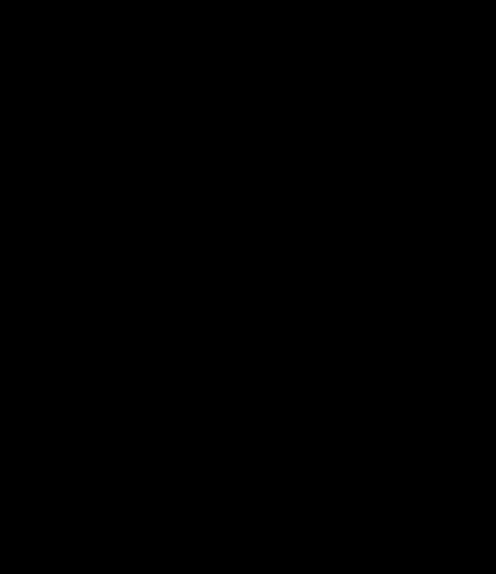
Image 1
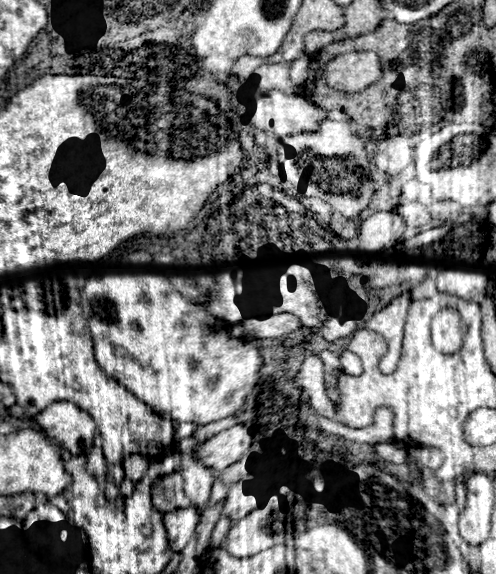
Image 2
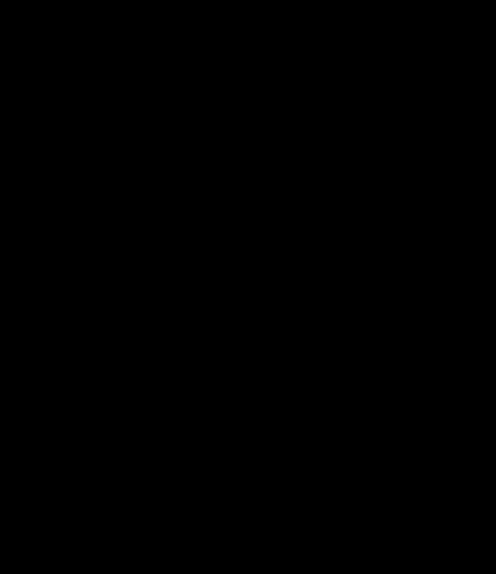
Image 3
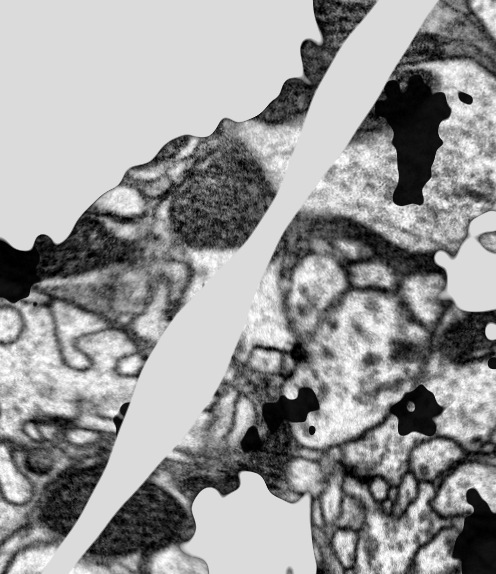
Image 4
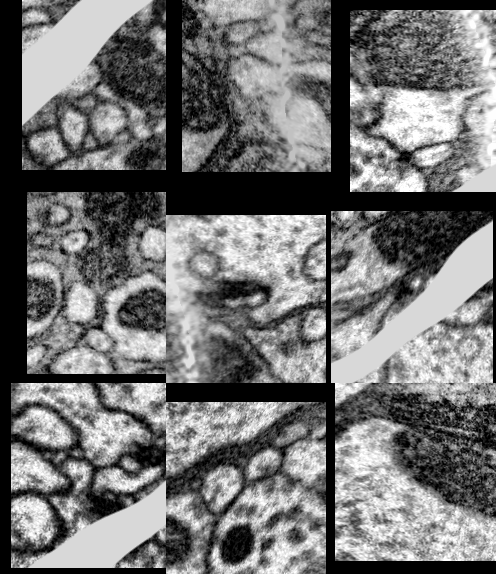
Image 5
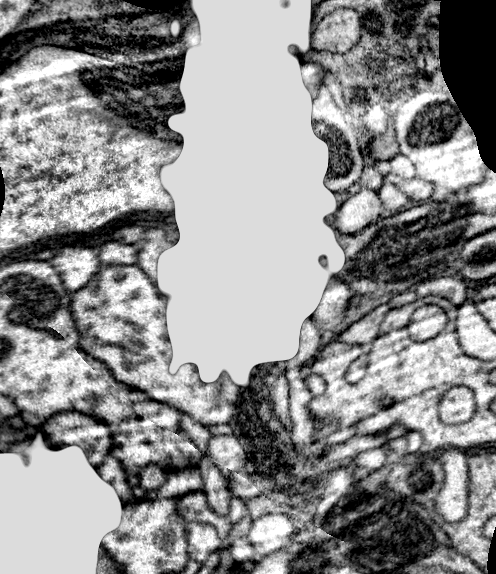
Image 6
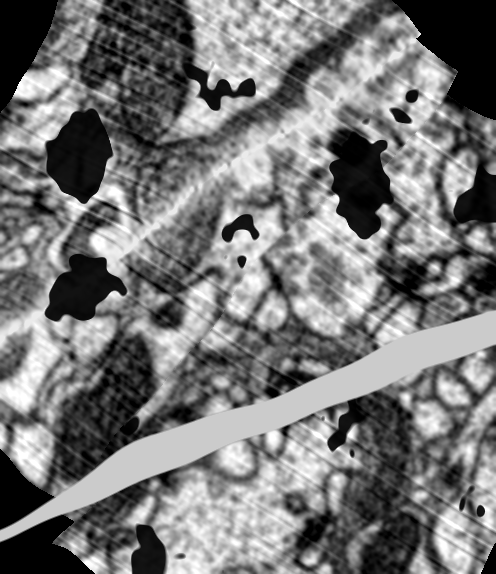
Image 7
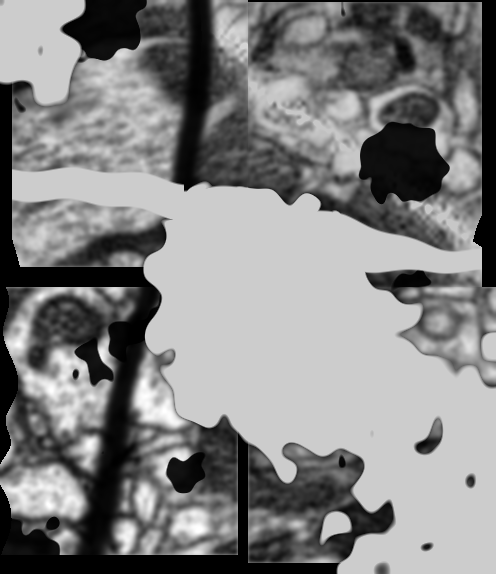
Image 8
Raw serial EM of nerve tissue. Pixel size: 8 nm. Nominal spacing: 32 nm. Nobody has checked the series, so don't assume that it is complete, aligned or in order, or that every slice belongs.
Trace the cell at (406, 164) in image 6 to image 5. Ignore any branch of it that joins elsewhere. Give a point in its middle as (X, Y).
(97, 339)

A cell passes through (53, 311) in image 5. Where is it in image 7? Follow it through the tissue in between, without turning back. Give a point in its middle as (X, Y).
(90, 247)

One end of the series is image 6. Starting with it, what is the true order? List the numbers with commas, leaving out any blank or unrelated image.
6, 4, 2, 8, 5, 7

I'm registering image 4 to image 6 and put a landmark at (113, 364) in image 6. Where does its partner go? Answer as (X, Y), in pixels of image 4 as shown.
(384, 408)

